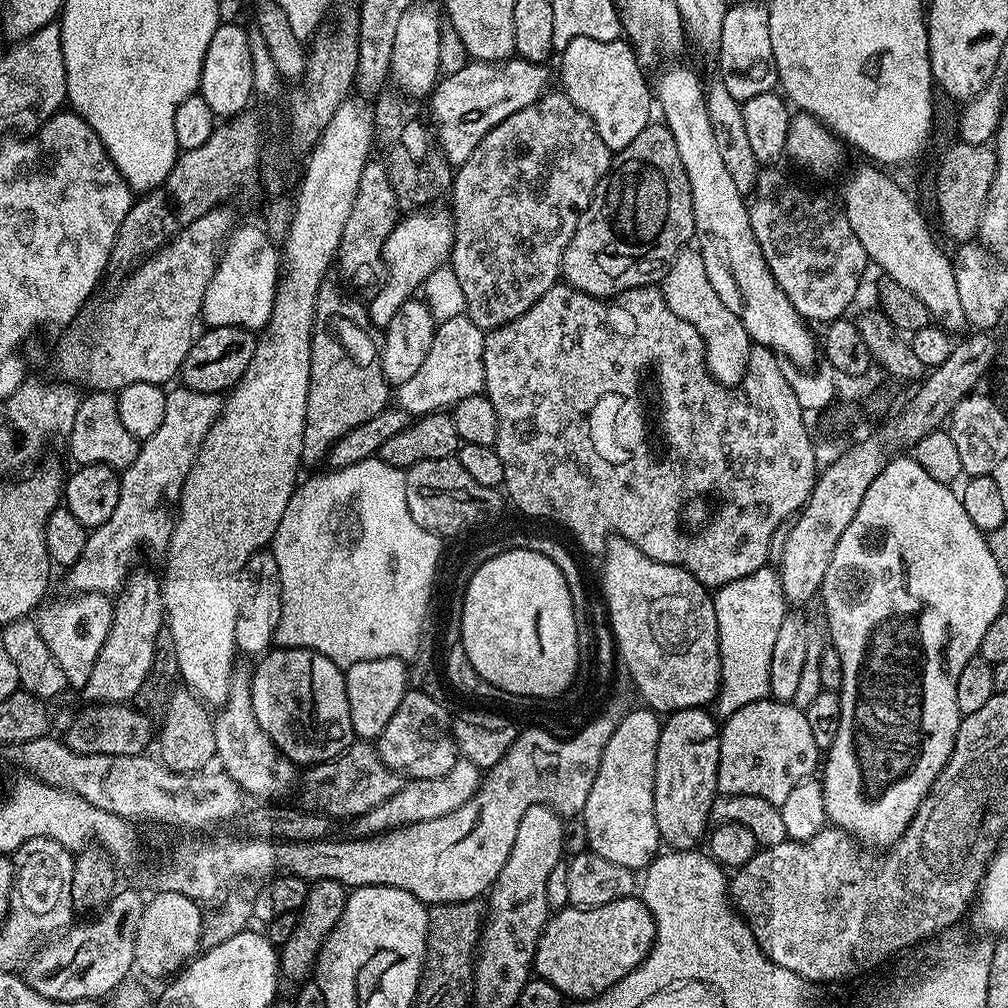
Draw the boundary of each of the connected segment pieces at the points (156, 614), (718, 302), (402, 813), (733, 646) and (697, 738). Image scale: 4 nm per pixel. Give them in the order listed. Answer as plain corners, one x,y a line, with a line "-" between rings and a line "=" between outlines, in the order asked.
129,571
115,597
110,634
106,634
102,650
98,650
88,685
82,690
83,699
88,702
122,704
135,698
142,682
146,682
146,674
150,674
156,639
165,626
161,577
151,576
148,572
=
695,247
681,248
670,270
664,275
662,293
666,306
670,306
670,310
674,310
678,318
690,322
690,326
694,326
694,330
698,330
704,340
708,371
718,383
725,386
735,385
735,380
745,375
748,364
748,331
742,326
740,313
730,310
730,306
726,306
722,298
718,298
714,286
710,286
710,278
706,278
704,259
=
458,758
445,776
405,781
391,797
355,817
351,821
353,833
357,837
362,837
386,832
414,822
432,821
434,818
438,818
440,812
454,808
462,798
466,798
470,794
472,786
479,786
481,779
482,774
478,766
466,758
=
765,566
754,570
746,578
738,578
726,586
715,589
712,597
718,618
718,638
720,639
720,686
714,699
714,708
721,717
727,718
734,710
750,706
769,695
770,660
774,658
774,641
778,638
778,626
782,626
786,615
786,599
777,569
=
683,708
671,713
660,726
654,774
654,814
661,841
672,850
695,849
710,828
712,804
718,795
720,728
712,718
713,713
709,712
704,708

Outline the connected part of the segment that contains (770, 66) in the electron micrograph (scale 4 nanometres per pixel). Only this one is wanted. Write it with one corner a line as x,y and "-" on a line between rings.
740,4
729,7
722,18
722,38
718,49
720,80
730,98
738,101
758,98
758,94
773,91
778,84
774,50
770,50
770,18
767,7

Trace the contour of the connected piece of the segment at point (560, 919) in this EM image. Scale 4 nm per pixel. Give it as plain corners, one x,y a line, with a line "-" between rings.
636,896
606,906
559,909
544,925
536,951
535,975
558,986
565,997
594,998
643,963
656,941
656,923
651,910

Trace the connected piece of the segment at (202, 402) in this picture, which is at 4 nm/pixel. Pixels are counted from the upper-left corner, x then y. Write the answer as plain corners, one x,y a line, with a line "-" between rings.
183,386
176,387
168,392
162,426
158,426
158,430
154,430
150,438
142,441
138,458
134,458
130,467
123,469
118,506
114,506
114,514
110,514
110,518
102,526
89,531
82,558
71,565
70,572
77,589
115,593
117,588
112,585
112,580
104,576
104,564
108,564
108,556
112,556
112,552
132,552
137,546
144,544
140,536
170,535
170,517
180,503
182,486
194,466
196,451
202,446
210,426
220,416
222,407
219,395
195,392

